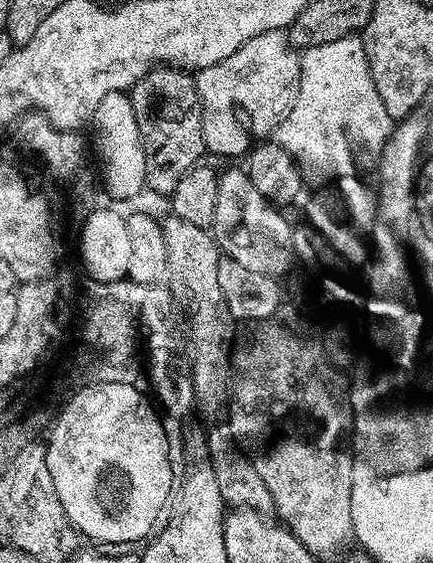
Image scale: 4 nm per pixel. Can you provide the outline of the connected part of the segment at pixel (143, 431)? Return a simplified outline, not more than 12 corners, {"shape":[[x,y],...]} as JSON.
{"shape":[[84,384],[49,429],[76,533],[135,546],[177,484],[140,389]]}

